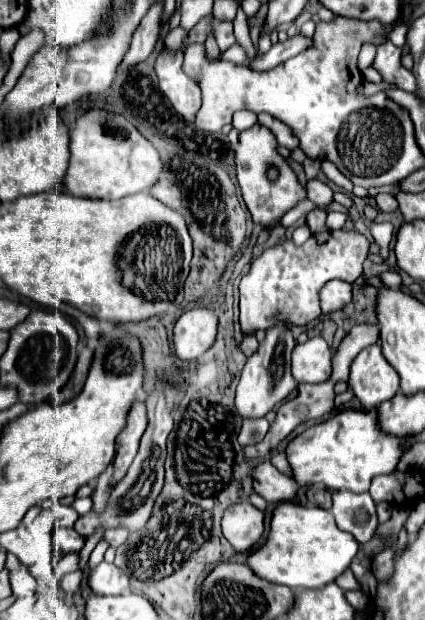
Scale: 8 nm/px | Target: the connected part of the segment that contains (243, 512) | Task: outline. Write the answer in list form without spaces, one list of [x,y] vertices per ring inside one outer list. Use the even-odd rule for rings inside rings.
[[[250,502],[232,504],[222,516],[222,534],[238,552],[248,552],[264,534],[264,514]]]

